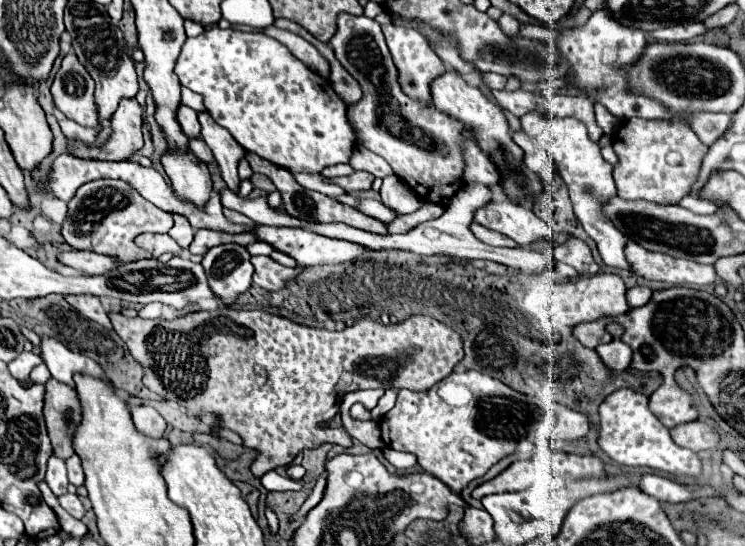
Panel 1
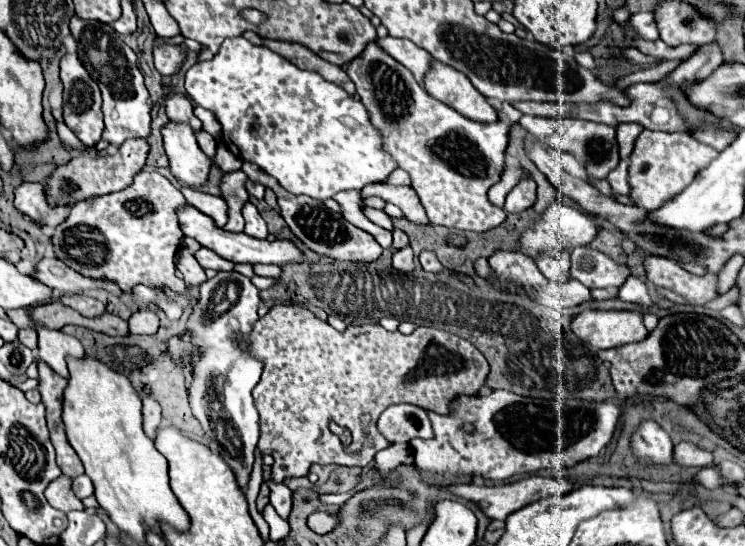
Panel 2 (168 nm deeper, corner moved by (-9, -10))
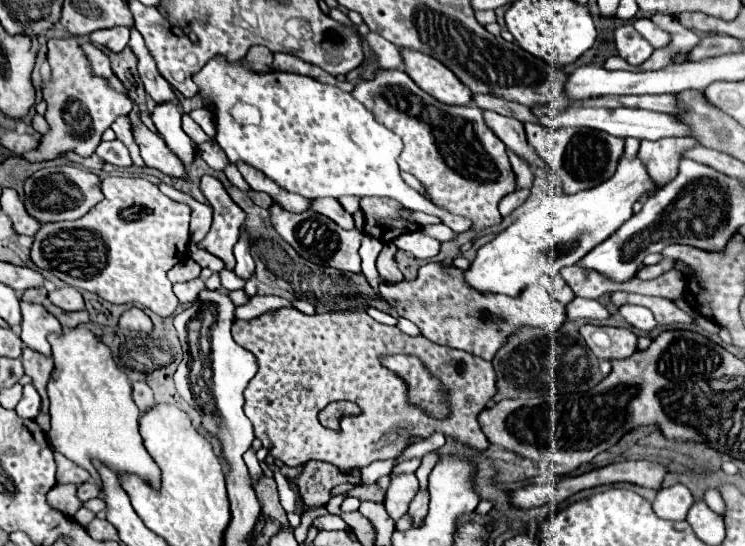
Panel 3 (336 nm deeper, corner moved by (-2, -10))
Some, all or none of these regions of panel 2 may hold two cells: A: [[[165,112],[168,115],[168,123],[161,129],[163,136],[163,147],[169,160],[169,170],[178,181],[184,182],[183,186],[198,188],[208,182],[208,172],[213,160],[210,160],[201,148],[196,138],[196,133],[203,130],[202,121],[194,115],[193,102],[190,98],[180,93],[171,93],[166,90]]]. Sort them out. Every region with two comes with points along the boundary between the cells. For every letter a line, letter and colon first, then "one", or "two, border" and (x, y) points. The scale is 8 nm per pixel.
A: two, border (169, 121), (180, 124), (185, 123), (195, 133)

